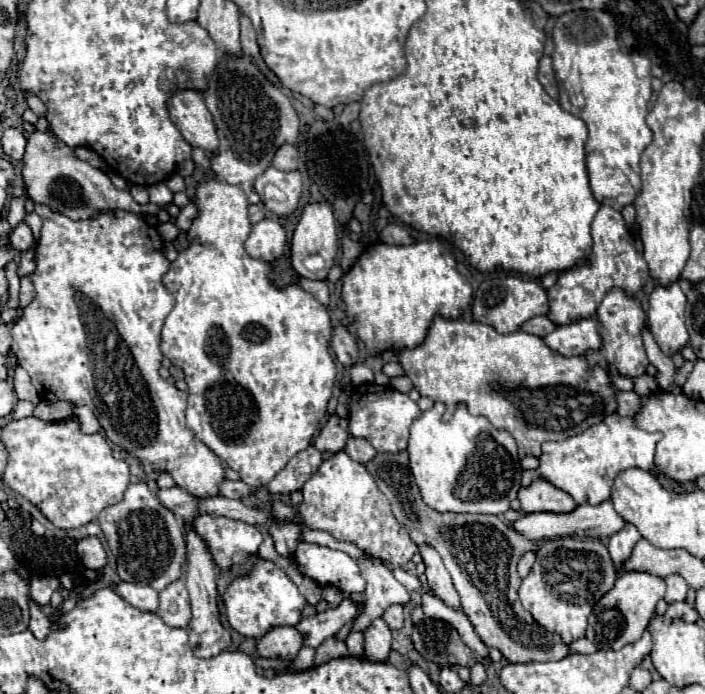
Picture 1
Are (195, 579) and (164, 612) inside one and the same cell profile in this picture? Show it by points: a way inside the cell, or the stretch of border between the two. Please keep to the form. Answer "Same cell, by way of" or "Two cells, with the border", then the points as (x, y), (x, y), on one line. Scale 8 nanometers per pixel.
Two cells, with the border (184, 578), (186, 588), (189, 592), (189, 601), (191, 604), (192, 613), (192, 619), (190, 620), (190, 624), (188, 624), (188, 627), (186, 629)

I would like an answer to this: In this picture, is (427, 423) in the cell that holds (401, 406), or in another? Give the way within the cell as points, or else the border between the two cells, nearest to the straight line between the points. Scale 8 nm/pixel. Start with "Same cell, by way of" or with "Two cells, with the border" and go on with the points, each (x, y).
Two cells, with the border (407, 451), (410, 426), (412, 425), (412, 422), (414, 422), (414, 420), (417, 420), (422, 415), (422, 411)

